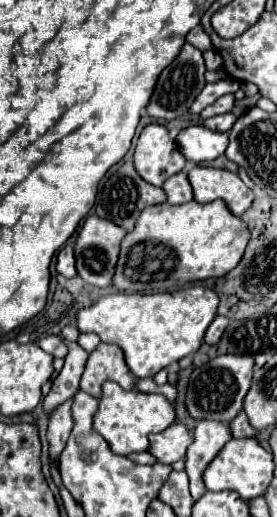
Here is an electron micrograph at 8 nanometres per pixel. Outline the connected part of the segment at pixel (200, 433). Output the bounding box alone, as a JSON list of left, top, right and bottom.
[186,421,232,499]

